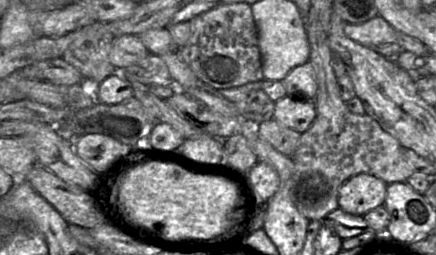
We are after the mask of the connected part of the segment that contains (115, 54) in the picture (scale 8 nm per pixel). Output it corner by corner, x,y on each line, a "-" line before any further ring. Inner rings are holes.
120,35
114,37
110,48
110,62
116,70
122,70
138,63
149,51
137,35

